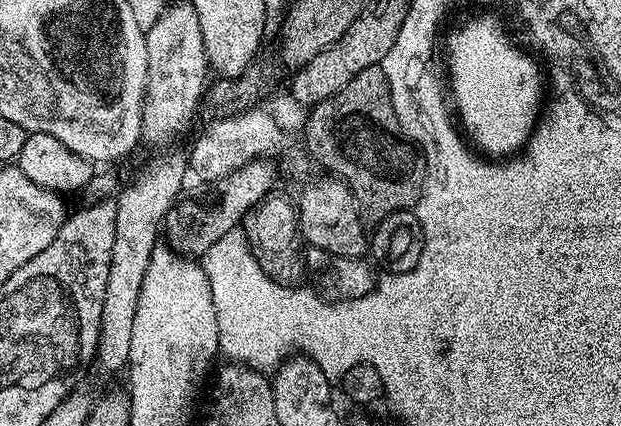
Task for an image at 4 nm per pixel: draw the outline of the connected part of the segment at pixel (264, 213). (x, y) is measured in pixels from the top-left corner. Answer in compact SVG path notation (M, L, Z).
M271 193L248 209L242 218L240 230L246 235L246 244L256 257L260 269L268 273L272 281L285 287L299 286L306 279L306 261L304 258L304 240L298 229L298 209L279 193Z

